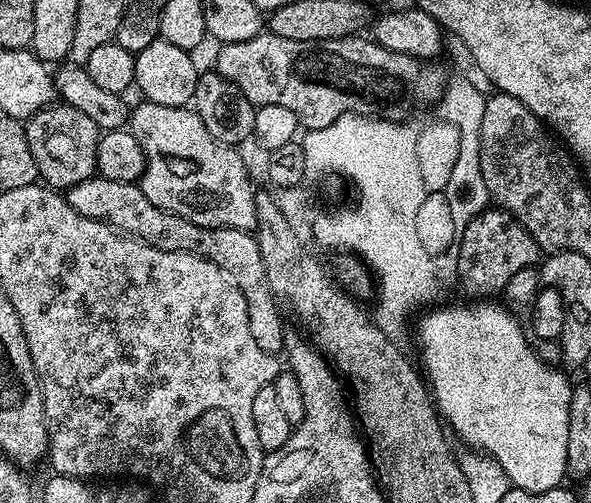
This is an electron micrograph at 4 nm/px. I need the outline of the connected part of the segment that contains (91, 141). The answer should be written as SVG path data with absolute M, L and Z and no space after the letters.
M53 102L28 117L24 124L24 133L26 142L30 142L30 154L34 154L39 179L47 187L66 190L97 175L96 147L102 129L90 122L90 118L82 114L82 110L74 110L74 106L63 102Z

